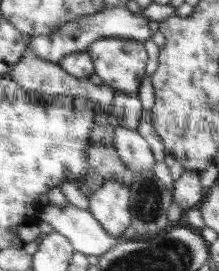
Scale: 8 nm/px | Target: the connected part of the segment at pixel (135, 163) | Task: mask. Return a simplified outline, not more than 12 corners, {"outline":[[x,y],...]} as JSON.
{"outline":[[117,126],[115,149],[134,173],[152,169],[156,159],[137,130]]}

